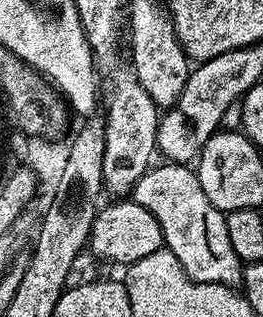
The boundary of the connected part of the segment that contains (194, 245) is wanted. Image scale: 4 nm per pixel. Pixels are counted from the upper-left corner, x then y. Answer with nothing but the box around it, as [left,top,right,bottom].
[132,161,243,287]

